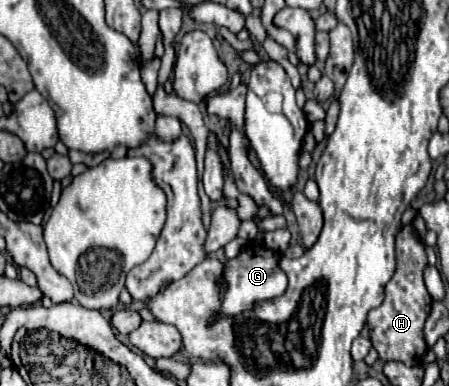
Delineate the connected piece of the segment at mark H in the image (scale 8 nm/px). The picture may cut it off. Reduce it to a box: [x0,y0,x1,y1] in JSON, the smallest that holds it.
[368,225,432,365]

